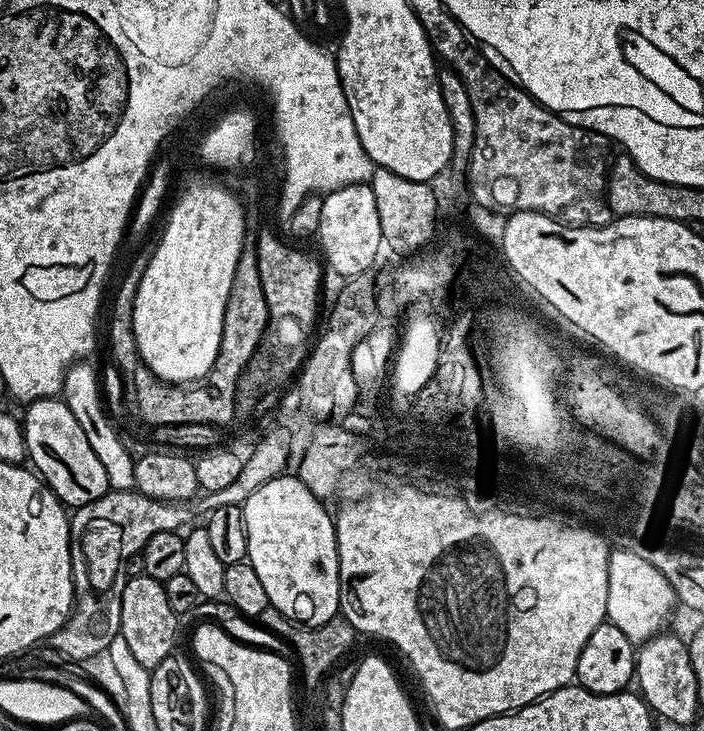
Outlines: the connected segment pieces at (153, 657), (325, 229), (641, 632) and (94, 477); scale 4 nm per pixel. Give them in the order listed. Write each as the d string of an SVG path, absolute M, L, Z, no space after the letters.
M142 575L130 577L122 590L122 622L120 636L126 638L134 659L146 669L154 669L162 658L173 655L176 648L176 620L178 614L170 610L166 590L161 581Z
M369 183L351 184L350 186L340 187L334 192L327 193L324 196L322 219L319 223L316 238L317 241L320 240L320 246L326 256L324 260L329 267L337 270L347 278L367 273L372 268L370 266L375 262L380 248L383 249L384 246L377 203L374 202L374 194L371 185Z
M617 548L608 554L608 589L606 590L606 617L607 623L618 626L626 638L630 638L633 645L640 646L652 639L653 636L661 635L672 616L672 607L677 607L676 592L670 586L670 582L650 564L645 558L632 553L628 549Z
M60 398L34 400L27 405L24 437L28 447L27 459L48 489L61 504L75 510L106 495L110 489L106 482L106 469L98 462L78 418L70 414L70 406Z

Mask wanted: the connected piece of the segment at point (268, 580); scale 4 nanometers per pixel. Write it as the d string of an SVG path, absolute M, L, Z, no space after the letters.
M281 474L267 481L264 485L258 486L256 490L248 498L246 498L242 505L245 522L246 538L248 539L248 554L247 563L254 566L258 578L262 582L262 587L266 590L266 598L271 607L277 608L280 613L288 620L298 624L303 624L310 628L317 628L320 624L328 623L331 619L340 612L340 567L338 566L338 550L336 549L336 526L334 523L333 513L327 512L325 505L321 499L316 497L305 486L297 475Z

